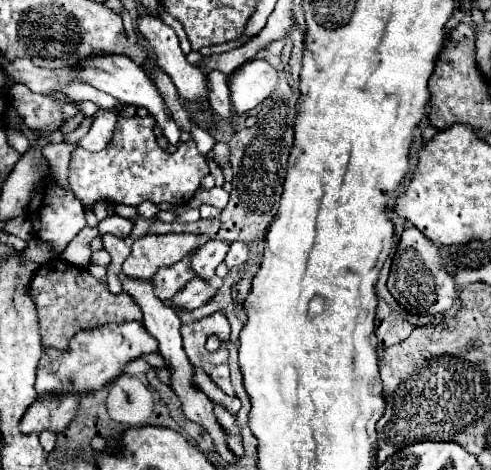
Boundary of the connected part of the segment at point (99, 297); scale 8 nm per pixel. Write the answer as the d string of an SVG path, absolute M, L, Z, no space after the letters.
M52 259L40 265L28 285L28 293L36 303L44 349L54 347L64 351L68 349L68 341L82 329L94 329L98 325L140 319L140 307L136 307L128 293L110 293L104 281L92 277L88 271L74 267L62 259Z

